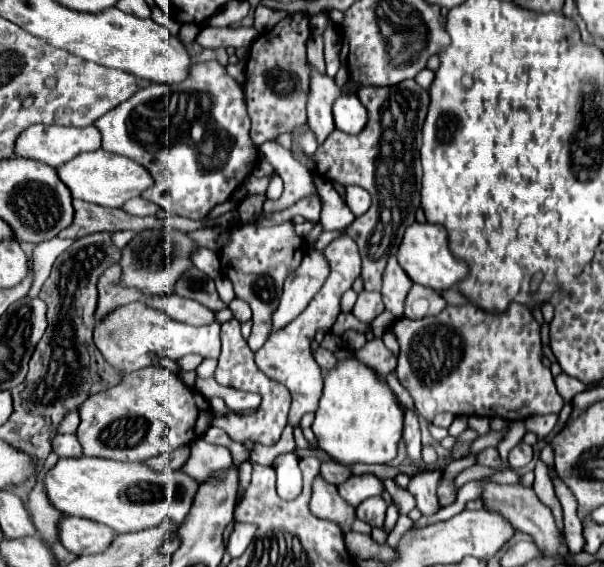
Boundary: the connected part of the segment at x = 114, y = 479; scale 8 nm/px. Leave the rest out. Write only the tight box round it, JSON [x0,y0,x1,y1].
[43,457,197,533]

